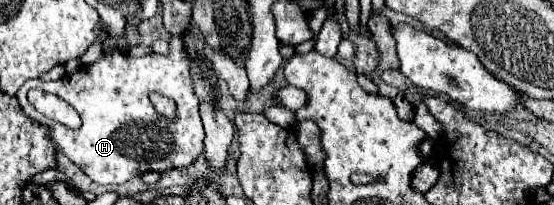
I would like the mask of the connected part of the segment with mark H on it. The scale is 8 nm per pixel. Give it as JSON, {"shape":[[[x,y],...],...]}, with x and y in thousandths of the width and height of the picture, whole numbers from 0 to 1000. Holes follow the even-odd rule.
{"shape":[[[309,176],[301,263],[265,263],[240,283],[229,244],[186,254],[186,273],[150,322],[139,361],[121,361],[103,400],[78,400],[70,380],[49,390],[31,449],[31,488],[49,566],[81,605],[96,644],[96,693],[175,898],[226,898],[229,878],[262,839],[298,839],[309,820],[341,810],[366,741],[366,605],[359,566],[359,478],[348,439],[345,312],[323,215],[319,176]],[[56,429],[103,459],[128,507],[150,605],[143,634],[128,634],[106,595],[96,595],[60,537],[49,488]],[[283,449],[316,488],[319,585],[305,595],[280,546],[269,459]]]}

